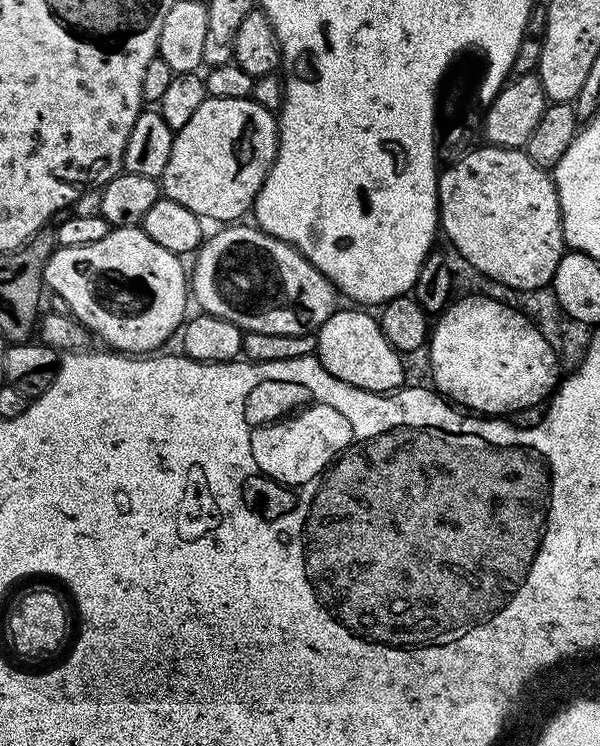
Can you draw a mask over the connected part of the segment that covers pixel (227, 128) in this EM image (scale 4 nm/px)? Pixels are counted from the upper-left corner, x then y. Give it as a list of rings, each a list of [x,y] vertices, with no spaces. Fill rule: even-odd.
[[[209,96],[202,102],[202,106],[198,106],[198,111],[192,115],[190,122],[186,122],[186,126],[175,129],[166,170],[158,178],[163,195],[178,202],[178,206],[186,206],[186,210],[205,221],[239,221],[247,217],[244,216],[247,212],[249,215],[255,205],[256,195],[262,190],[262,182],[266,182],[276,157],[279,137],[277,117],[270,110],[258,106],[256,100]]]

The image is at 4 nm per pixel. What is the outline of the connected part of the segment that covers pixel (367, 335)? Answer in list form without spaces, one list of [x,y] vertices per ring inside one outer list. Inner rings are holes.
[[[343,308],[326,318],[324,325],[316,332],[315,355],[320,365],[334,378],[355,388],[385,394],[397,391],[405,383],[402,356],[383,336],[379,319],[373,314],[371,316],[368,310]]]

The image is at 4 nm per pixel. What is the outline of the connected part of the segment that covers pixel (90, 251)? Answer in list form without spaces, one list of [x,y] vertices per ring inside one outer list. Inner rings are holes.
[[[143,227],[112,228],[106,238],[98,238],[98,242],[90,242],[86,246],[57,247],[46,262],[44,282],[52,296],[66,302],[72,319],[95,339],[97,336],[104,343],[101,345],[121,354],[152,354],[163,349],[160,347],[181,331],[189,315],[190,276],[186,268],[184,272],[184,264],[180,260],[183,259],[177,253],[166,250],[166,246],[158,246],[154,238],[146,235]]]

